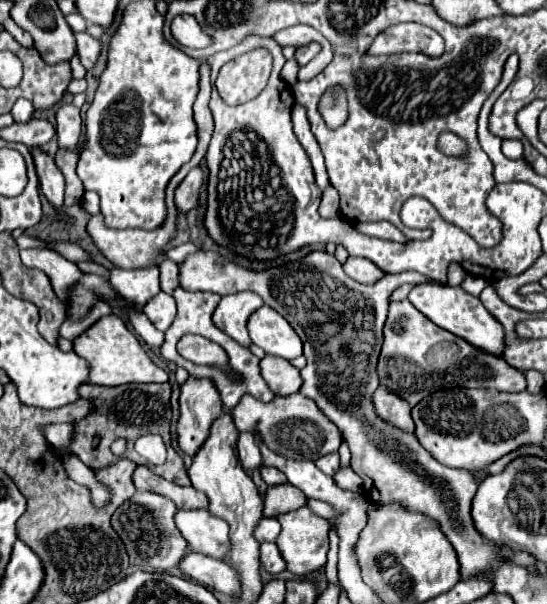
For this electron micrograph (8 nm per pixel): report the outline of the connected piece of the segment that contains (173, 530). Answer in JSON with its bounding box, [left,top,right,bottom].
[111,490,189,570]

